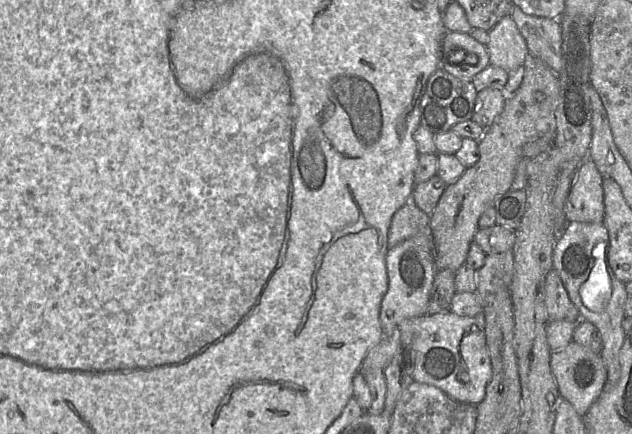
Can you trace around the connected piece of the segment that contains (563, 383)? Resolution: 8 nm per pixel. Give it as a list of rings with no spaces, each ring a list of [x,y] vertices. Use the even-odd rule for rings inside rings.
[[[572,340],[564,348],[551,353],[550,364],[559,395],[569,401],[583,417],[599,397],[607,380],[606,367],[600,354]]]

